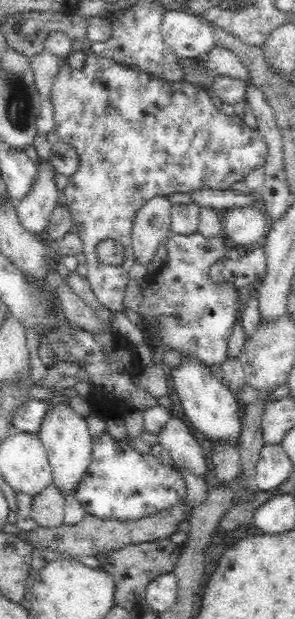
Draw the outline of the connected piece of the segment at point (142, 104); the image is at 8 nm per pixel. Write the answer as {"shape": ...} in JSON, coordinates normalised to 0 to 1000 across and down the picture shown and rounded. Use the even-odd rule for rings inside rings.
{"shape":[[[312,82],[295,87],[292,92],[288,107],[271,113],[241,110],[224,99],[227,95],[214,95],[214,108],[183,129],[169,153],[186,183],[183,212],[200,220],[203,228],[241,234],[268,250],[264,273],[234,288],[214,310],[224,317],[224,336],[237,338],[241,349],[247,351],[251,372],[271,381],[275,391],[281,393],[278,407],[292,417],[288,428],[295,430],[292,449],[305,456],[319,477],[356,498],[380,502],[410,502],[417,499],[414,493],[427,460],[434,460],[434,454],[441,454],[441,438],[458,423],[444,376],[451,354],[468,338],[475,338],[495,325],[522,318],[566,318],[597,310],[641,312],[641,309],[692,304],[746,305],[753,309],[759,309],[759,305],[786,305],[793,296],[827,292],[827,286],[834,286],[847,276],[895,267],[895,260],[902,260],[902,252],[908,250],[908,236],[902,234],[895,220],[888,220],[871,208],[854,210],[814,187],[793,183],[773,187],[746,181],[746,176],[732,174],[712,162],[715,149],[671,137],[651,136],[651,132],[631,132],[631,129],[573,132],[488,116],[468,118],[468,115],[454,115],[454,111],[410,105],[393,99],[376,99],[359,92],[325,90]],[[366,384],[417,396],[420,417],[407,428],[359,428],[329,417],[329,396]]]}

